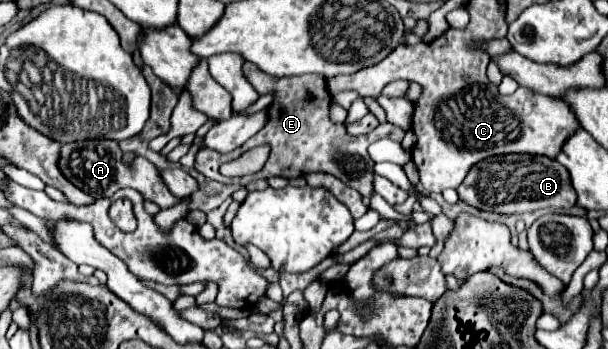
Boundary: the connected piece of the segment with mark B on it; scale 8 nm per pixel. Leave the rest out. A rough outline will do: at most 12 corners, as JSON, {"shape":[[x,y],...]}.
{"shape":[[542,155],[476,163],[458,195],[502,215],[570,209],[568,171]]}

